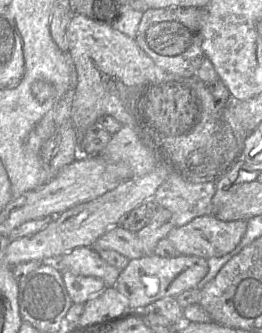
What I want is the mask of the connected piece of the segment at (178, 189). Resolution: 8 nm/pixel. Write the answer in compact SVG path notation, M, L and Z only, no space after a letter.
M171 172L153 198L171 211L174 227L181 227L197 217L211 215L215 193L216 182L193 183L180 173Z

